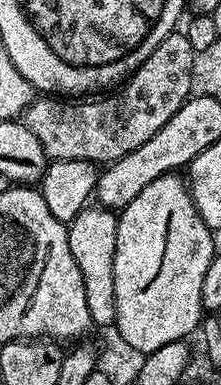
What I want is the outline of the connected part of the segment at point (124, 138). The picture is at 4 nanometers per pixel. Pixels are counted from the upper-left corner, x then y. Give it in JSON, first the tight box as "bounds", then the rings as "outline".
{"bounds":[24,32,195,167],"outline":[[[185,32],[169,33],[144,59],[144,63],[121,86],[119,93],[103,101],[90,99],[35,100],[24,114],[24,124],[40,139],[47,158],[58,160],[86,160],[105,167],[136,151],[188,100],[192,93],[192,67],[195,51]]]}

